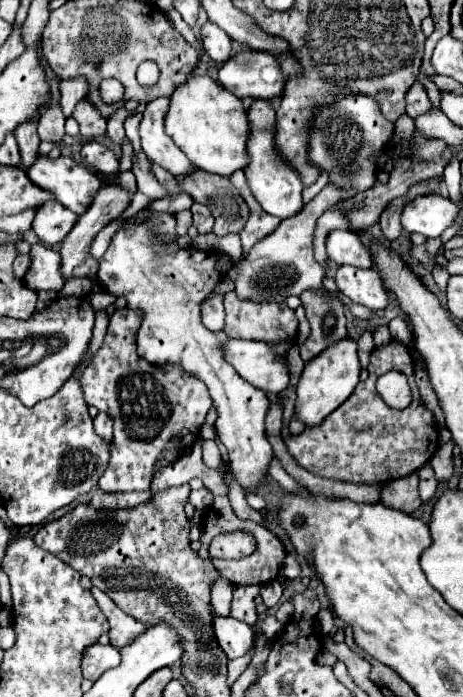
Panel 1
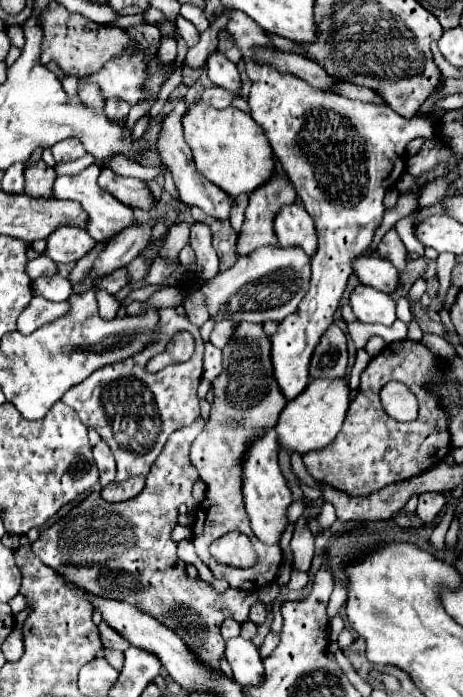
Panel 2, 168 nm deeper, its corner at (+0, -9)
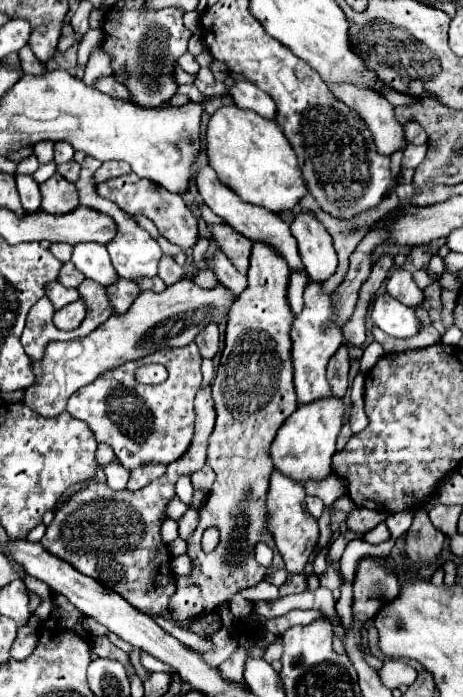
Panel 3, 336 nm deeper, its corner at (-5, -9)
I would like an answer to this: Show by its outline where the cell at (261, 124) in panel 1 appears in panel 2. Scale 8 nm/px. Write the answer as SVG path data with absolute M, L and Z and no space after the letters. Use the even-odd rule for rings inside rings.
M299 203L283 205L273 219L279 245L299 245L307 255L315 253L315 225Z

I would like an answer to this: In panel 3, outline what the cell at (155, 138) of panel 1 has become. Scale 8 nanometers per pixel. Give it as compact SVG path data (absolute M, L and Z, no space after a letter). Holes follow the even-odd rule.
M210 165L202 167L202 171L200 171L198 177L196 177L196 185L198 185L198 191L200 191L204 203L206 203L216 215L220 215L230 227L234 227L238 233L242 233L244 237L248 237L252 243L258 243L258 241L260 241L260 243L266 243L266 245L274 247L276 253L280 253L280 255L286 259L286 263L288 263L288 267L290 267L292 271L304 271L302 259L300 259L300 255L298 255L296 239L292 237L288 223L284 223L280 215L276 215L276 213L272 213L272 211L268 211L268 209L264 209L264 207L256 207L256 205L252 205L252 203L248 203L248 201L244 201L244 199L240 199L228 185L224 185L224 183L218 179L216 171L214 171Z

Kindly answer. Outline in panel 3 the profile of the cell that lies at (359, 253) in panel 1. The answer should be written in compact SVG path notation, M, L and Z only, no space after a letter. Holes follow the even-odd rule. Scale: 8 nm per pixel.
M402 267L394 269L394 275L386 281L386 289L394 299L398 299L408 307L418 307L424 303L424 293L414 283L412 273Z

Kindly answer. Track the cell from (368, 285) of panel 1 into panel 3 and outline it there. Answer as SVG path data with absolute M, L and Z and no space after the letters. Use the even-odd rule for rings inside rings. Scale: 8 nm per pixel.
M390 295L376 297L376 301L372 303L372 319L384 333L398 339L408 339L418 335L422 327L416 317L416 311L408 309Z

